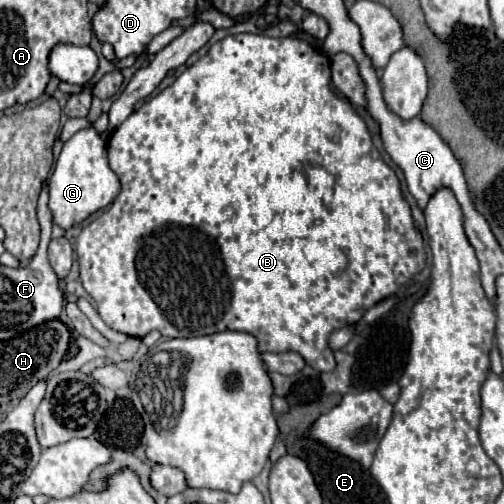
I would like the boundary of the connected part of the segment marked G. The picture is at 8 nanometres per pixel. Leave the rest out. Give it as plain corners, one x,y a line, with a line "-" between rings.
88,126
78,130
64,146
56,160
56,166
50,176
50,202
48,208
52,212
52,222
60,228
68,230
74,224
86,220
92,212
106,208
120,192
118,176
108,166
106,144
102,142
100,134

